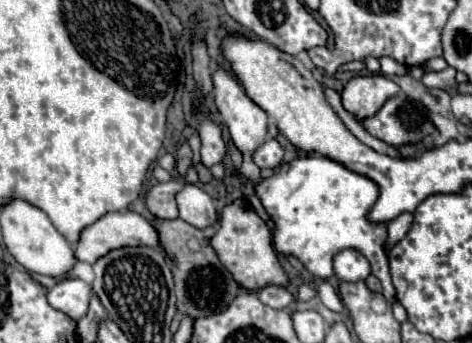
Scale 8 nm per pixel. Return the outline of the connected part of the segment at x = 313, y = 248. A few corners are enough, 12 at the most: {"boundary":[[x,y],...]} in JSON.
{"boundary":[[321,155],[251,185],[313,277],[357,249],[395,303],[371,179]]}

